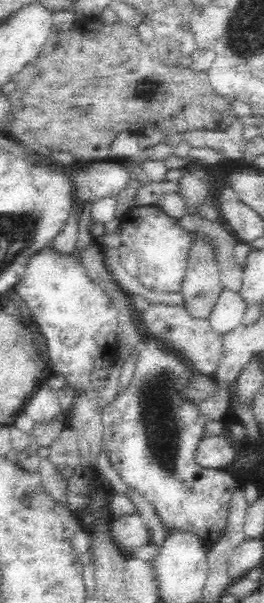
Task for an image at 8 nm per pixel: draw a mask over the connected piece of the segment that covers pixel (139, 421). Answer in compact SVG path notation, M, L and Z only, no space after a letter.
M146 337L129 386L101 411L101 424L104 427L102 448L121 482L143 496L159 517L159 523L168 536L191 532L201 540L207 551L211 551L217 543L221 543L220 539L225 533L231 496L238 482L223 469L215 471L203 468L195 461L196 448L205 436L204 426L208 420L199 413L194 402L183 400L177 394L187 379L189 371L185 369L185 363L161 343Z

